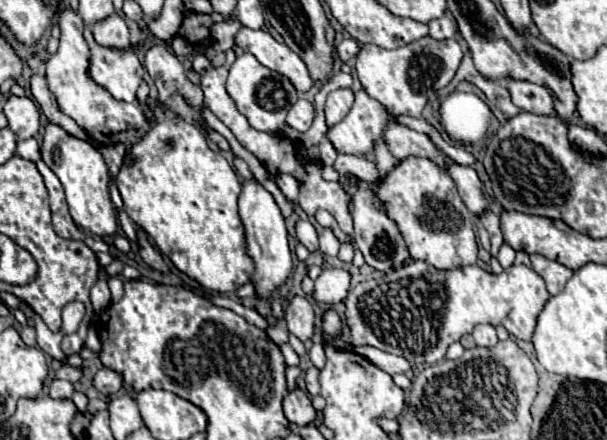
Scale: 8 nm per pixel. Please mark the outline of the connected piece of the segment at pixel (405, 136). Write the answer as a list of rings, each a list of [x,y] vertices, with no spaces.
[[[390,119],[386,123],[382,135],[386,137],[388,151],[396,159],[406,159],[410,155],[420,155],[420,157],[430,157],[430,159],[434,159],[440,165],[446,163],[446,159],[440,155],[440,151],[434,147],[434,143],[426,135],[410,131],[408,127],[400,125],[394,119]]]

